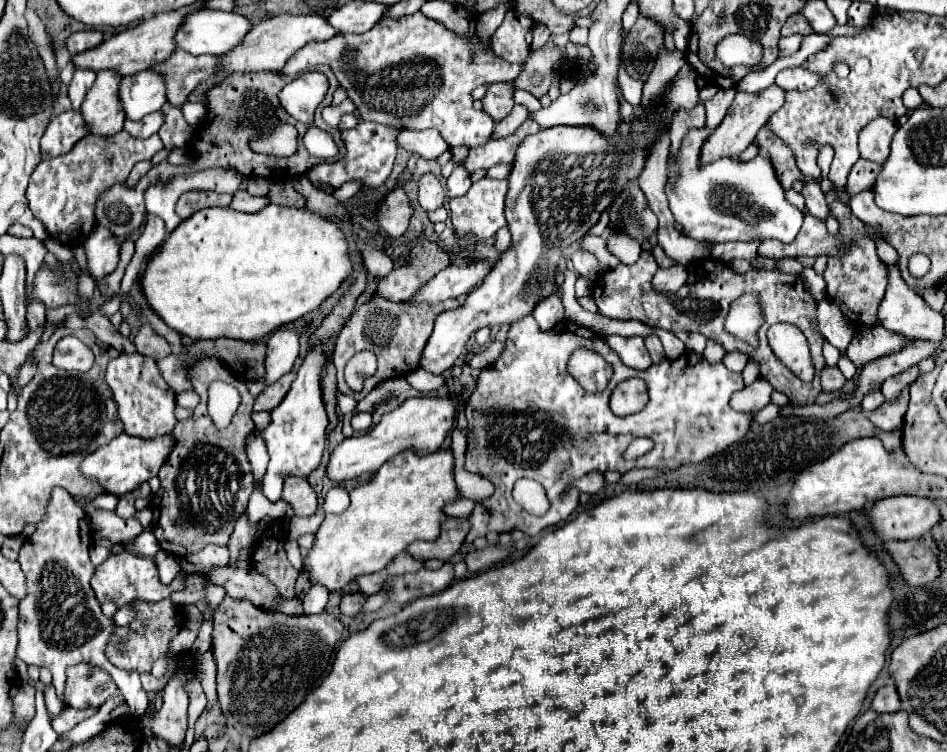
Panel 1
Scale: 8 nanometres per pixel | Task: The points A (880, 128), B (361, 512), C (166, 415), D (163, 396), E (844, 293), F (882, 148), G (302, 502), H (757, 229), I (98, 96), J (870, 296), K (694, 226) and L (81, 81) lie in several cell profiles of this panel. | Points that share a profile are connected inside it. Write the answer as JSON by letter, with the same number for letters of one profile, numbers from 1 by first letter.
{"A":1,"B":2,"C":3,"D":3,"E":4,"F":1,"G":5,"H":6,"I":7,"J":4,"K":6,"L":8}

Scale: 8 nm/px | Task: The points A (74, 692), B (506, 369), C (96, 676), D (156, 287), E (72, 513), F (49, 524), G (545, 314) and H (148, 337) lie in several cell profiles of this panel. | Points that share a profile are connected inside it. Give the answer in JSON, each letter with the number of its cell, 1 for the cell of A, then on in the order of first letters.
{"A":1,"B":2,"C":1,"D":3,"E":4,"F":4,"G":5,"H":6}

